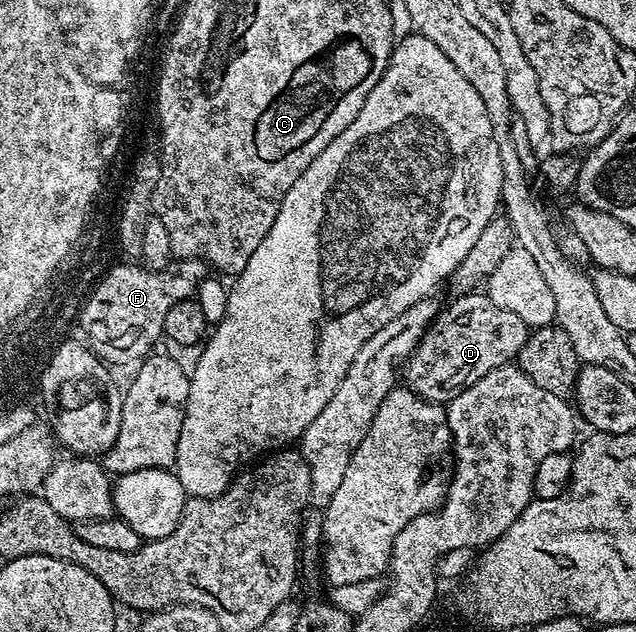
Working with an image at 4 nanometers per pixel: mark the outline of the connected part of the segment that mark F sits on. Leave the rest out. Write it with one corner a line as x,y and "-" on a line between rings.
176,259
170,266
158,271
151,271
140,263
132,265
130,263
133,262
124,262
128,263
113,264
105,276
94,285
78,316
78,327
80,325
84,330
85,337
83,338
87,346
91,347
92,351
108,365
113,365
112,363
139,364
155,348
152,346
162,339
166,314
170,313
174,305
193,298
197,294
198,286
210,275
208,264
201,259

